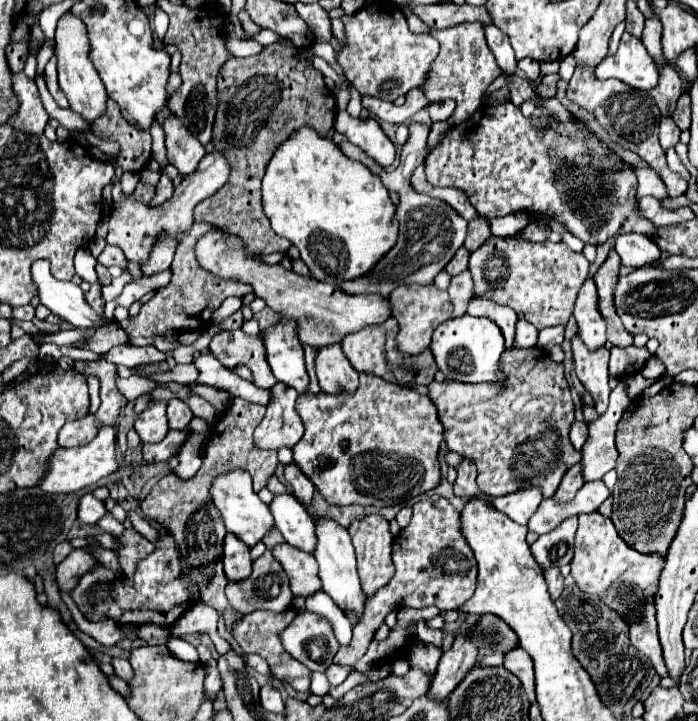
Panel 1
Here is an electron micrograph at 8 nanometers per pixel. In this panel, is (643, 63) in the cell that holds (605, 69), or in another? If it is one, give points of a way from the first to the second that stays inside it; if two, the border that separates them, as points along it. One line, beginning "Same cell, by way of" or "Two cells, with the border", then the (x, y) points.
Same cell, by way of (610, 69)

